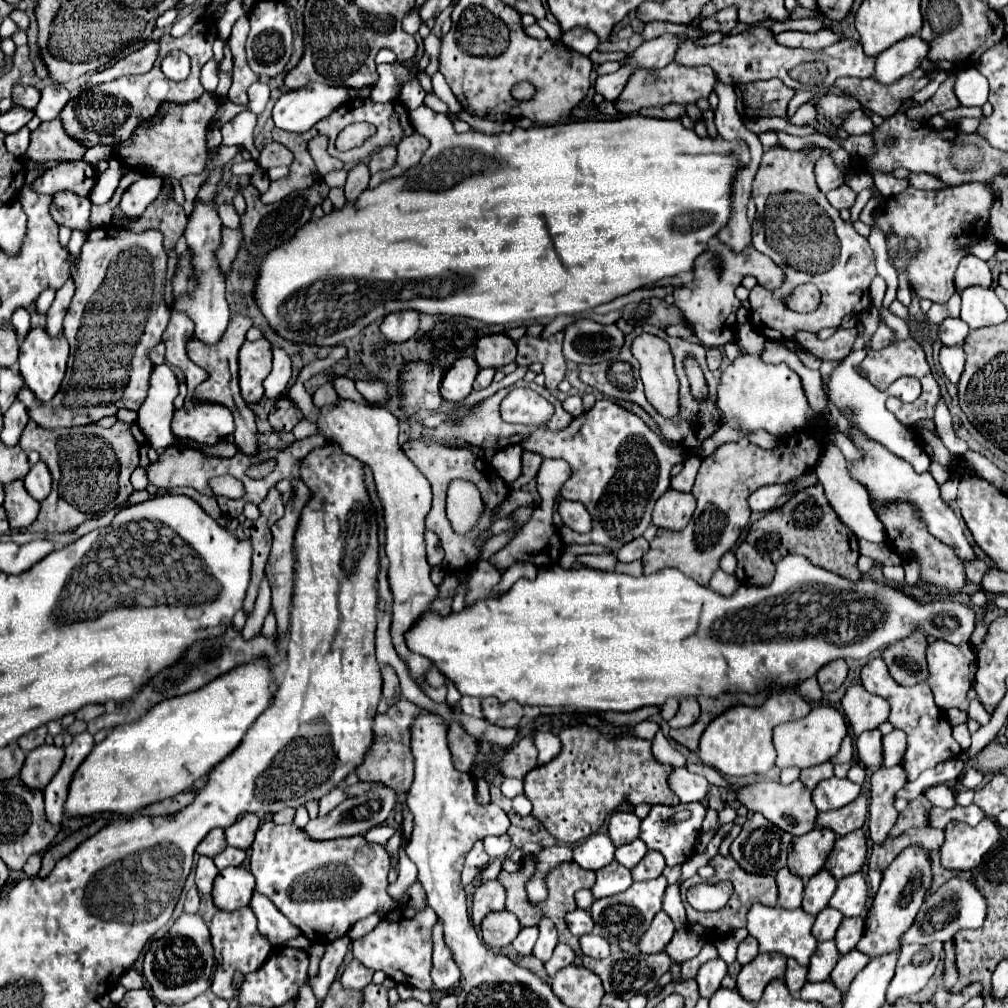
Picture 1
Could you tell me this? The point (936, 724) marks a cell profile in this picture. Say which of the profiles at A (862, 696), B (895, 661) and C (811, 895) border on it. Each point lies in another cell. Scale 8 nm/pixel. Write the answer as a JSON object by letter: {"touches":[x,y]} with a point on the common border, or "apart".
{"A":{"touches":[878,695]},"B":{"touches":[894,678]},"C":"apart"}

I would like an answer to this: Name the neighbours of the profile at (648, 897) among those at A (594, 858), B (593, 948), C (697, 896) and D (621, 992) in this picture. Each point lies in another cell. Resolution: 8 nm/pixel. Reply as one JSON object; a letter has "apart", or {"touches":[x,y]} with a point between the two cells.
{"A":"apart","B":{"touches":[604,938]},"C":"apart","D":{"touches":[629,949]}}

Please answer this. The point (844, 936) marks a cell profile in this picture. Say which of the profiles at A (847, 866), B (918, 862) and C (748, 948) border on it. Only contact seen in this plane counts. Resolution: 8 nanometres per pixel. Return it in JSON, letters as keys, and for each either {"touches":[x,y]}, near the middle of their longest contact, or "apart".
{"A":"apart","B":{"touches":[862,934]},"C":"apart"}

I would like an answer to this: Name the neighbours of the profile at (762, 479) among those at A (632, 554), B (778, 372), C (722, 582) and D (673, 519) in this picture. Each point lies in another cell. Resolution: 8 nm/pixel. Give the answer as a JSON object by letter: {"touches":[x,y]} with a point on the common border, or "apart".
{"A":{"touches":[646,550]},"B":{"touches":[802,431]},"C":{"touches":[711,575]},"D":{"touches":[688,522]}}

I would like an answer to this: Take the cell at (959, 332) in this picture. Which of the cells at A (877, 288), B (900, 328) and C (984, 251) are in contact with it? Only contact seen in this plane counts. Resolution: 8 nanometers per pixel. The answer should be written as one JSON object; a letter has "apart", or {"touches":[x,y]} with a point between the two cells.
{"A":"apart","B":"apart","C":"apart"}

